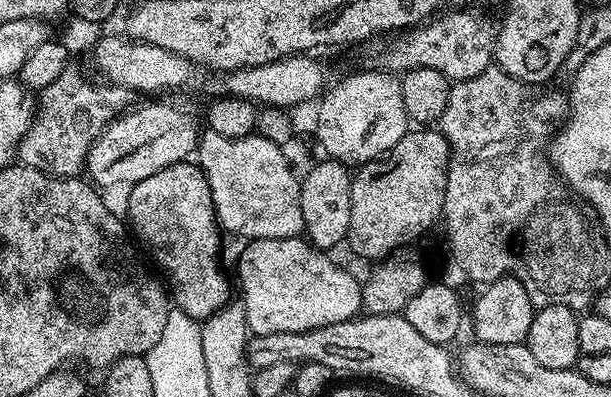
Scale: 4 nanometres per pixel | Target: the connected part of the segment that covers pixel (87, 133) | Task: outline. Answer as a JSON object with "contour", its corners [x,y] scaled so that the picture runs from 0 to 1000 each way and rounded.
{"contour":[[[111,164],[100,194],[67,232],[61,287],[28,373],[28,401],[36,418],[67,426],[77,441],[98,441],[101,451],[128,443],[137,428],[149,368],[190,295],[209,277],[213,249],[218,249],[206,219],[160,207],[141,199],[123,164]]]}

